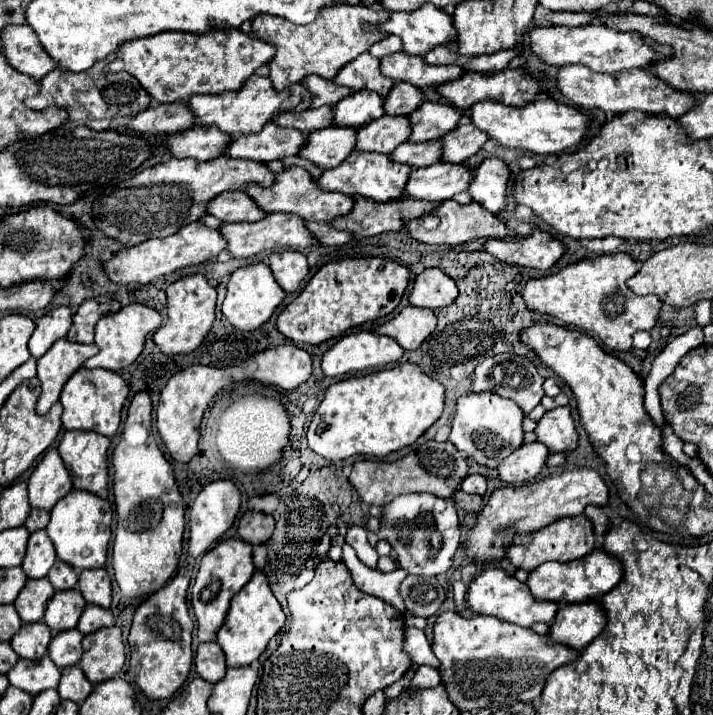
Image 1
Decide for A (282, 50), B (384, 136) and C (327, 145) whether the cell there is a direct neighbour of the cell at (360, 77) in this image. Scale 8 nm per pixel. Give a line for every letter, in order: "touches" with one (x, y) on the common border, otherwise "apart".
A: touches (348, 63)
B: apart
C: apart

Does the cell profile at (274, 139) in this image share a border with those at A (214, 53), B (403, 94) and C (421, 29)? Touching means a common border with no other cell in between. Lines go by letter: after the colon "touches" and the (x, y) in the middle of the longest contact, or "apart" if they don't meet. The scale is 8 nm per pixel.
A: apart
B: apart
C: apart

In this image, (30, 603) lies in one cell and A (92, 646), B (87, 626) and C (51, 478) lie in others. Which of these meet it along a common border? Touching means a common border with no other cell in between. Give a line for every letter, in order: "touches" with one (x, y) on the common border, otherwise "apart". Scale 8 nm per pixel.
A: apart
B: apart
C: apart

